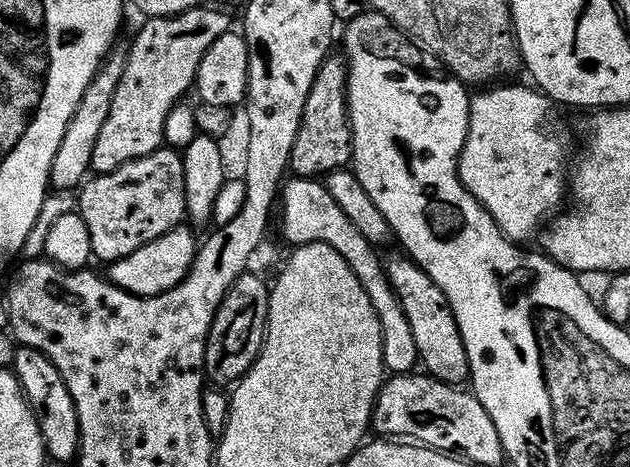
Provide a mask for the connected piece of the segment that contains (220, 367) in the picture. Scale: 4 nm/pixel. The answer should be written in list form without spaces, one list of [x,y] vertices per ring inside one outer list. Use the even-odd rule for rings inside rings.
[[[253,270],[245,271],[223,294],[223,302],[217,308],[209,327],[205,343],[204,379],[213,386],[232,386],[244,376],[265,345],[265,333],[269,323],[269,289]]]

